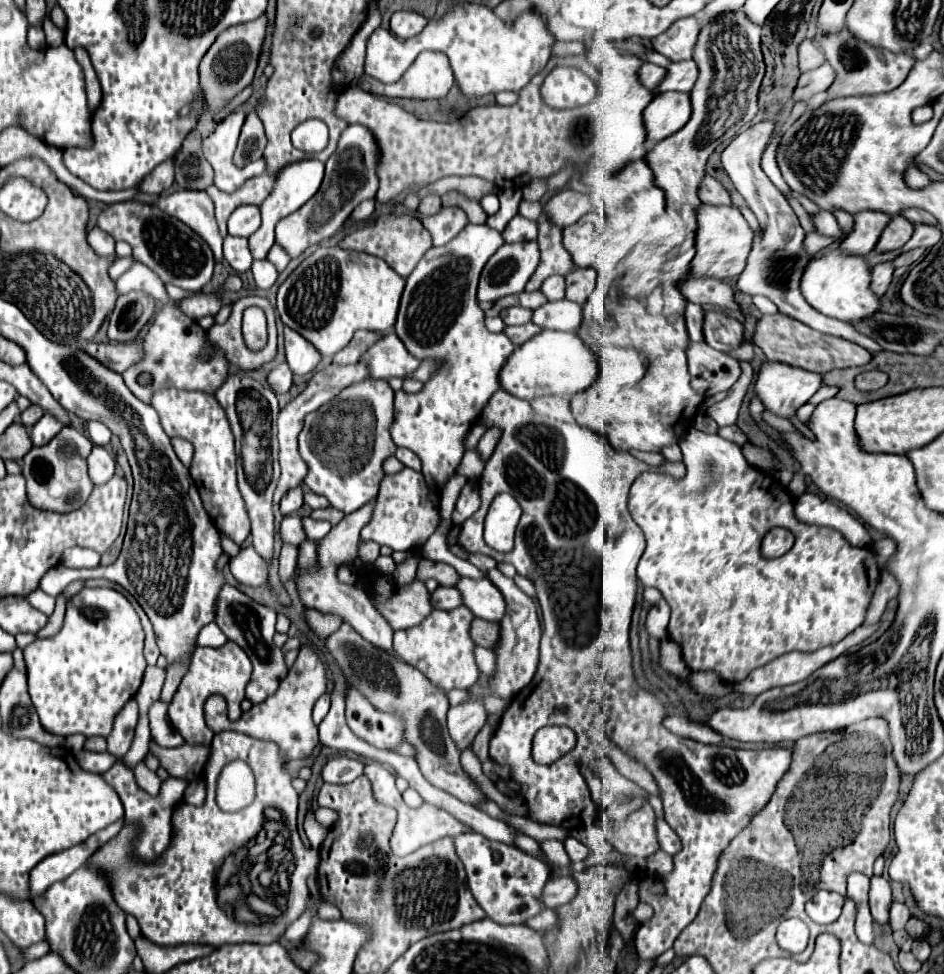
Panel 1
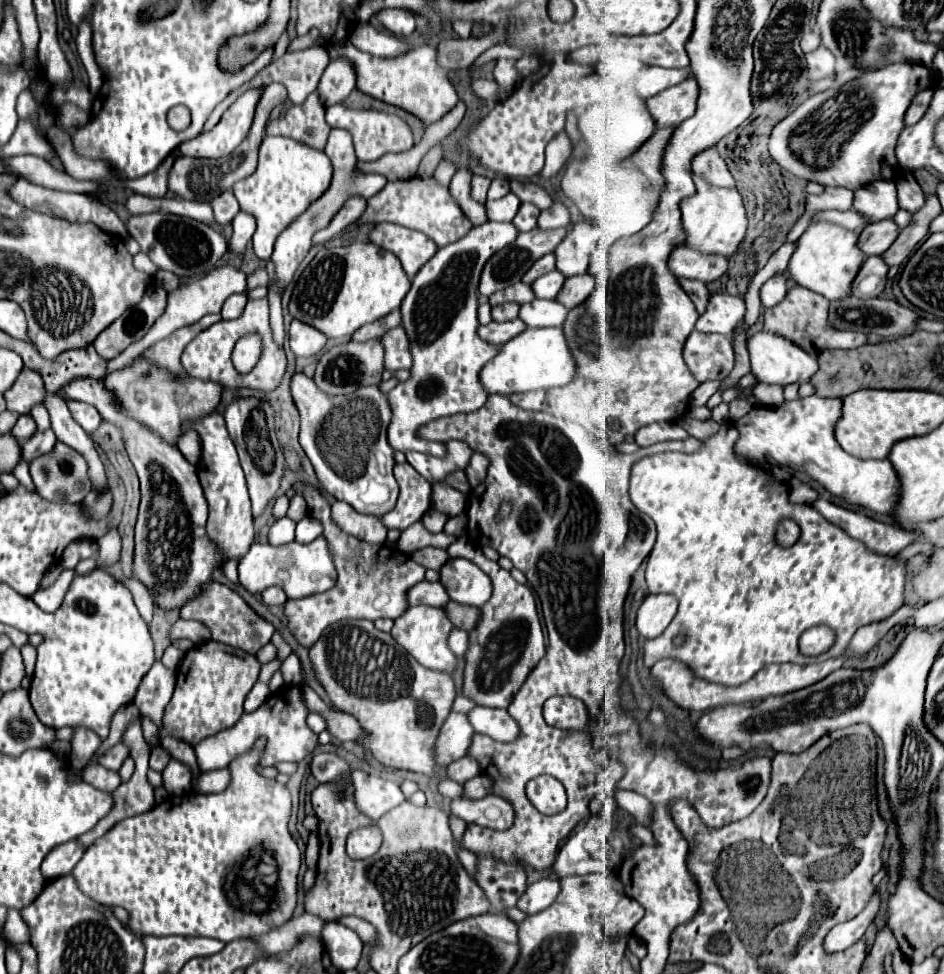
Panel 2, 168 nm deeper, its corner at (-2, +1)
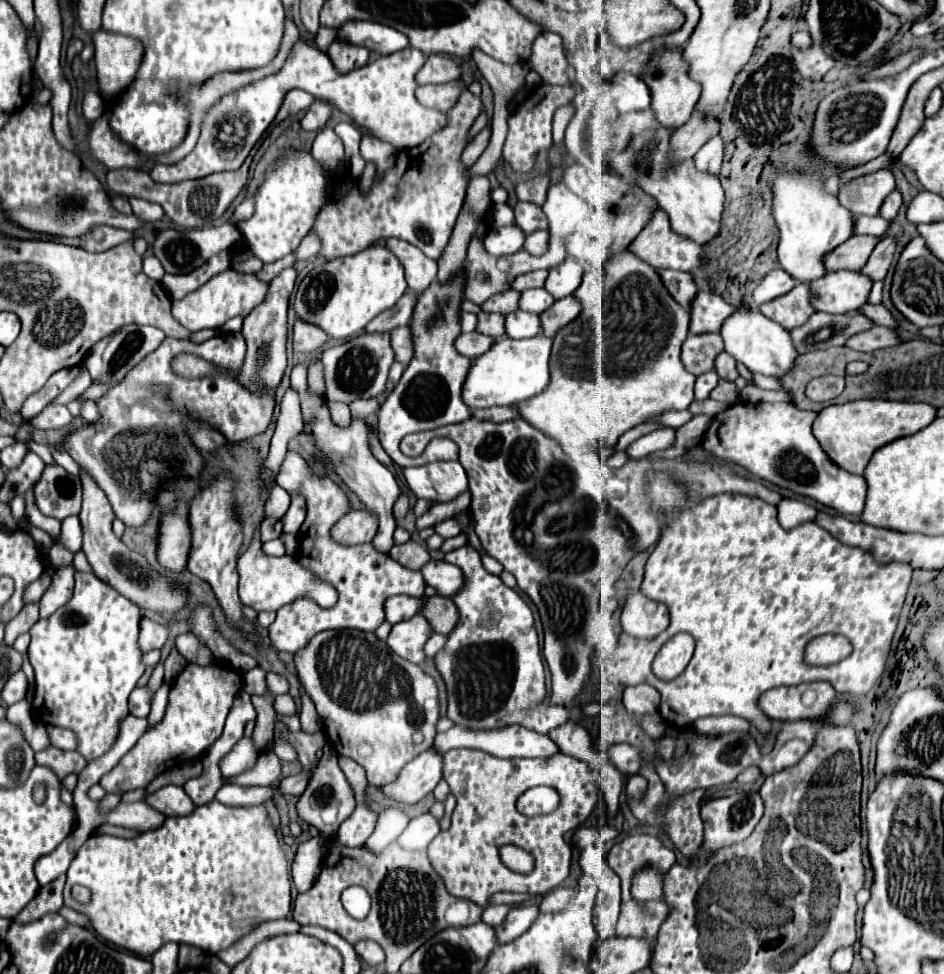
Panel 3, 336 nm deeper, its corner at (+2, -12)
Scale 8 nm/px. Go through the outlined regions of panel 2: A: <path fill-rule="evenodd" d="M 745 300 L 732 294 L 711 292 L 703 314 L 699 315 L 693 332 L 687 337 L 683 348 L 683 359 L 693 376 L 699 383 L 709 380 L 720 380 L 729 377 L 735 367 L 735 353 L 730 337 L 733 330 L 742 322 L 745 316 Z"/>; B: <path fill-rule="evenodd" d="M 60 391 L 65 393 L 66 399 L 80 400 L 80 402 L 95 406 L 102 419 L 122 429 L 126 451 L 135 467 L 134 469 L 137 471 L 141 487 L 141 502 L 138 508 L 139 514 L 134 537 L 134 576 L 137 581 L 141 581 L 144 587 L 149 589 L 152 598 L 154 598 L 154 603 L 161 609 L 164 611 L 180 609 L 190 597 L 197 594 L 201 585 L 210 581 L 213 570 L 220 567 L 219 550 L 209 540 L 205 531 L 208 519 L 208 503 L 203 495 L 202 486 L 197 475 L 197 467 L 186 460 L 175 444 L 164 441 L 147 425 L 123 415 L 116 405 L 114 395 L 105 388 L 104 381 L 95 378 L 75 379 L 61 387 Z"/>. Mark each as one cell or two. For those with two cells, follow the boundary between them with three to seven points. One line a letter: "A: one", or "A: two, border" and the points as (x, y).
A: two, border (694, 329), (712, 332), (730, 336)
B: one

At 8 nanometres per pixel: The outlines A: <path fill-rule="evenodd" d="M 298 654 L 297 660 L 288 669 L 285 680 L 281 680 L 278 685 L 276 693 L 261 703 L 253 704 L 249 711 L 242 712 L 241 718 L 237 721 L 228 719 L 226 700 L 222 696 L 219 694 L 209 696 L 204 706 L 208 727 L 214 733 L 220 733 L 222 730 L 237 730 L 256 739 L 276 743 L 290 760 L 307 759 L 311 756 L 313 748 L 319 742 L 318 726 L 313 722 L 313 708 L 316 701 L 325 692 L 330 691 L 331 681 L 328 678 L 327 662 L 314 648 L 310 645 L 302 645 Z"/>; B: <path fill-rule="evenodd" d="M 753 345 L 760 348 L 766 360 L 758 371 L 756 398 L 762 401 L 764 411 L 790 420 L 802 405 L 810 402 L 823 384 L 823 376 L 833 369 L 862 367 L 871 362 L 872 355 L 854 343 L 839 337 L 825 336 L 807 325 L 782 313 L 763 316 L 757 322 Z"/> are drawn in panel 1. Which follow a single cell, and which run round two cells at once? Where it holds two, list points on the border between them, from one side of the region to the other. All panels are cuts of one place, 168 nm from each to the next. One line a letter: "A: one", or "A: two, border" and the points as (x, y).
A: one
B: two, border (766, 360), (788, 364), (791, 367), (816, 372), (822, 376)

